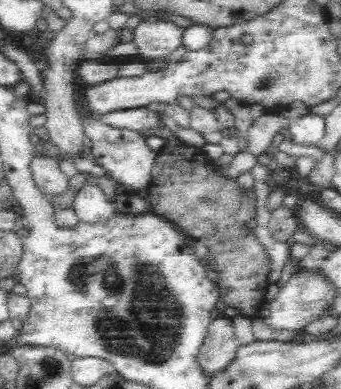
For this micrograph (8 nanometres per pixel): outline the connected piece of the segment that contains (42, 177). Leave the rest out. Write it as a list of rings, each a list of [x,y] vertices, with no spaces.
[[[34,155],[28,168],[41,194],[57,196],[67,191],[69,178],[59,169],[56,157]]]

